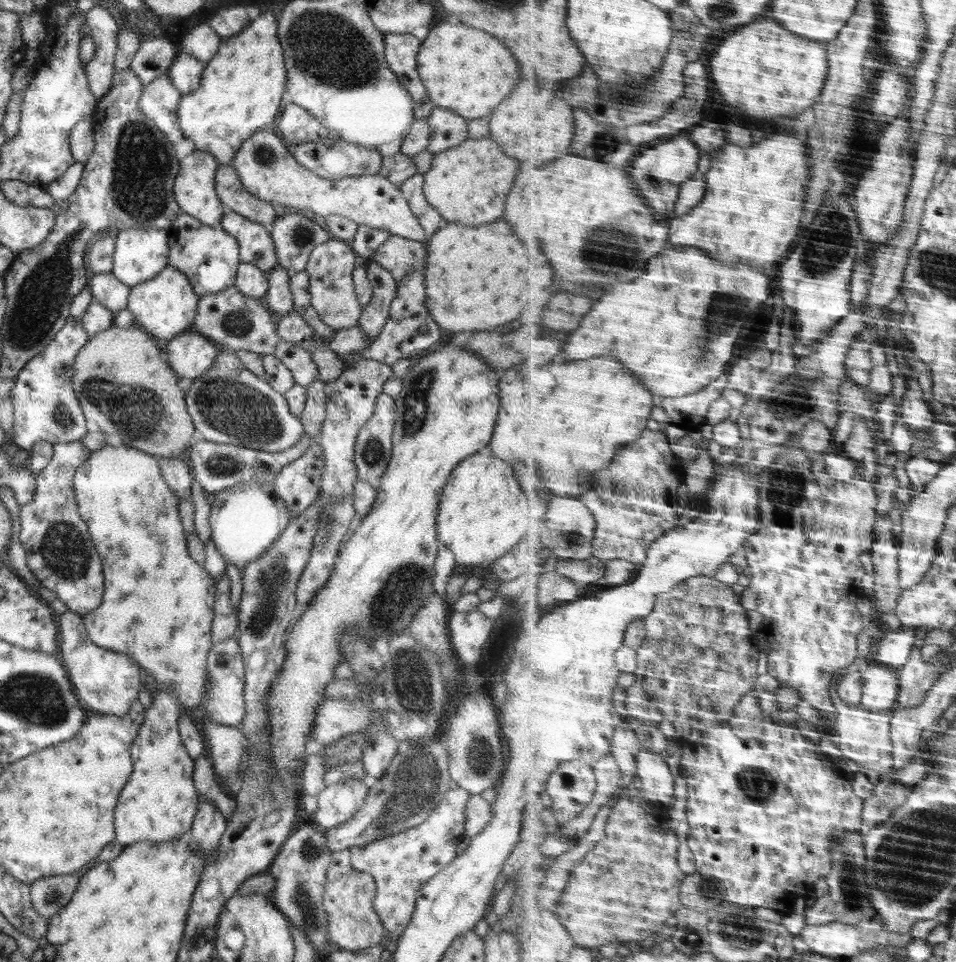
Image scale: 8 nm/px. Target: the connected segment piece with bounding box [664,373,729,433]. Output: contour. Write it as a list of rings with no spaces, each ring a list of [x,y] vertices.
[[[727,373],[700,392],[680,396],[680,398],[664,398],[664,408],[672,417],[674,425],[685,428],[688,433],[699,431],[709,418],[712,404],[724,396],[728,383]]]

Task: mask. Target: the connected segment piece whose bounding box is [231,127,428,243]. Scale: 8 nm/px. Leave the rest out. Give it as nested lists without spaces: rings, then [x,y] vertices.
[[[269,127],[252,133],[252,136],[245,140],[235,152],[231,165],[236,170],[244,190],[248,191],[250,195],[270,203],[270,205],[281,207],[281,209],[286,208],[288,211],[297,211],[304,214],[314,212],[322,218],[331,214],[339,214],[344,218],[349,218],[359,226],[385,231],[393,237],[400,236],[420,243],[424,243],[426,236],[428,236],[418,223],[418,219],[411,211],[408,202],[402,197],[401,188],[396,187],[396,184],[390,183],[388,179],[379,175],[348,176],[339,180],[324,180],[296,162],[294,155],[288,150],[288,144],[274,128]]]

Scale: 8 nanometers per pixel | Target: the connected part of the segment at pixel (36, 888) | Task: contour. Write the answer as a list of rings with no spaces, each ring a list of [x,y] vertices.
[[[75,873],[44,877],[30,884],[31,901],[36,912],[47,921],[71,901],[78,886]]]

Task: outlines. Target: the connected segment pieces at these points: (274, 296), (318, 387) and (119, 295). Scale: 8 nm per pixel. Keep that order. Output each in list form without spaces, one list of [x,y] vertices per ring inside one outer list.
[[[276,265],[268,272],[269,285],[263,303],[275,317],[294,311],[293,298],[290,293],[290,277],[290,272],[280,265]]]
[[[320,379],[311,382],[307,386],[307,399],[300,419],[305,432],[312,438],[319,437],[326,414],[326,401],[325,382]]]
[[[94,273],[88,287],[94,302],[108,310],[118,312],[127,308],[131,287],[120,282],[112,273]]]

